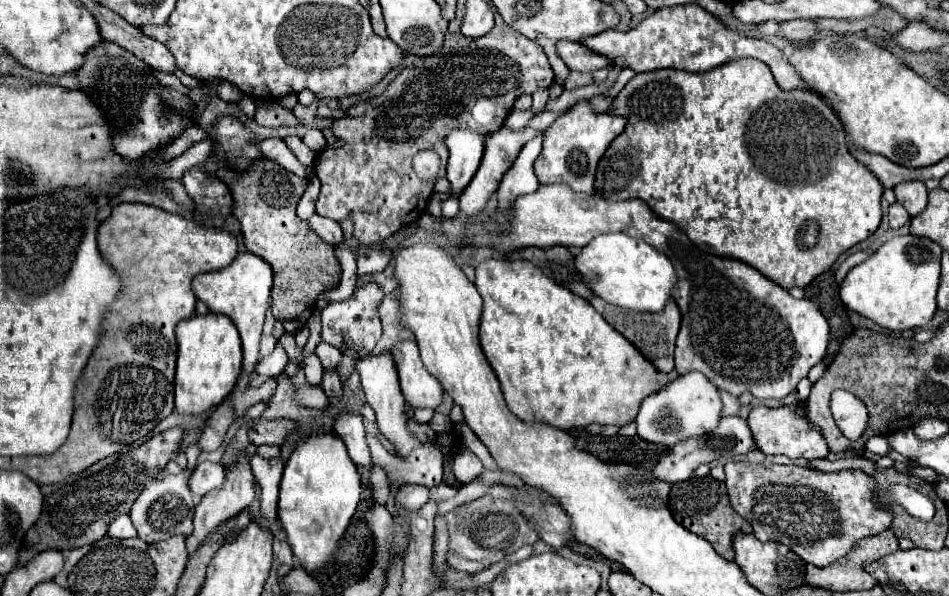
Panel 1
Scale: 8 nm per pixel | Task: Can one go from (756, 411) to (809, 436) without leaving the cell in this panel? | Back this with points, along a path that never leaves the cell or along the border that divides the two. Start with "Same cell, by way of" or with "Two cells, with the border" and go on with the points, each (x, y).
Same cell, by way of (783, 438), (808, 438)

